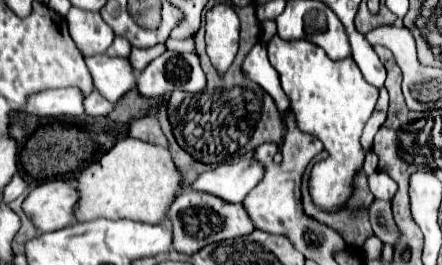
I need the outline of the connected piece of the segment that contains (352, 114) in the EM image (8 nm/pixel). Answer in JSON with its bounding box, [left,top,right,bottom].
[267,37,379,209]

